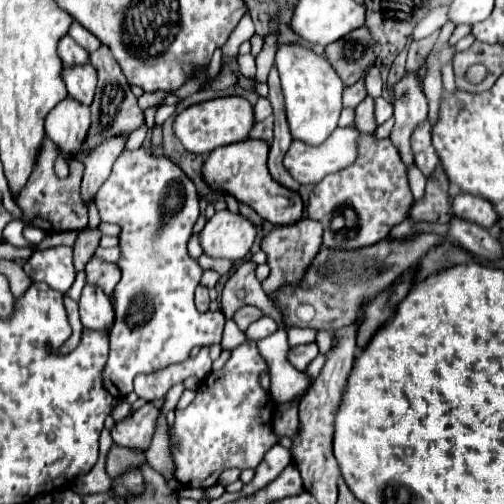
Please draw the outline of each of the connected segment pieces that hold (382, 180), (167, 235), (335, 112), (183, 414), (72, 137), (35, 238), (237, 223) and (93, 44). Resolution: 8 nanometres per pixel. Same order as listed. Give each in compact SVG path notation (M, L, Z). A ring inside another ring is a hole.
M362 133L356 165L324 177L324 181L314 187L306 209L308 217L320 221L324 227L324 247L352 251L386 239L392 225L408 217L412 203L406 169L396 147L390 139L374 139L374 135Z
M136 149L130 153L122 153L106 183L96 193L96 207L100 211L100 219L104 223L120 225L120 259L118 267L122 271L122 279L114 287L110 299L116 311L116 321L110 333L110 357L104 367L104 385L114 385L118 389L118 397L126 397L132 393L134 377L144 373L156 373L168 365L182 363L190 357L194 345L214 345L222 339L224 315L220 311L200 313L194 307L194 289L200 283L202 267L188 253L188 239L192 235L194 223L198 221L198 191L192 179L170 159L152 157L146 149Z
M282 43L276 53L276 67L280 71L286 117L292 137L308 145L320 145L338 127L344 83L340 81L334 67L326 61L326 57L316 55L302 43Z
M248 329L250 343L232 349L230 359L222 367L216 381L200 383L196 399L186 409L176 409L172 435L178 439L178 447L172 449L176 463L176 479L186 487L212 487L228 467L256 467L266 449L278 443L272 431L272 401L260 387L258 375L268 367L260 357L254 341L262 337L260 329Z
M66 97L56 105L46 117L46 135L62 149L62 155L56 159L56 175L66 177L68 165L66 157L78 155L80 145L88 133L90 125L90 107Z
M26 225L23 230L23 236L32 244L38 244L44 239L46 232L42 231L42 229L38 229L37 227Z
M230 209L216 211L214 217L206 221L200 235L200 243L206 255L226 257L230 261L244 259L254 239L256 225L240 213L232 213Z
M72 21L72 25L70 25L70 31L68 31L72 37L74 37L74 41L80 45L80 47L84 47L86 51L96 51L102 43L88 31L88 29L84 29L78 21Z

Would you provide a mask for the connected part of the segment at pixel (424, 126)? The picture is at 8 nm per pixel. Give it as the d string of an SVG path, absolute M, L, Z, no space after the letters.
M422 121L416 127L416 133L412 135L412 151L414 151L414 163L416 167L422 171L422 175L426 179L432 179L436 167L438 167L438 157L436 151L432 149L430 143L430 123Z

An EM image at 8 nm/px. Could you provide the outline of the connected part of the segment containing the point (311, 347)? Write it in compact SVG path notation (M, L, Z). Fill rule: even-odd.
M308 343L308 345L298 345L298 347L290 349L288 359L290 359L290 363L292 363L296 369L304 371L306 365L308 365L316 355L318 355L318 347L316 347L316 343Z

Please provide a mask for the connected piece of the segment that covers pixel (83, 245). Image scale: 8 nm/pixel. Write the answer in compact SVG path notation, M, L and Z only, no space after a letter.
M84 231L78 233L78 239L74 243L74 267L76 271L82 271L86 267L86 263L94 257L94 251L98 249L100 243L100 231Z

